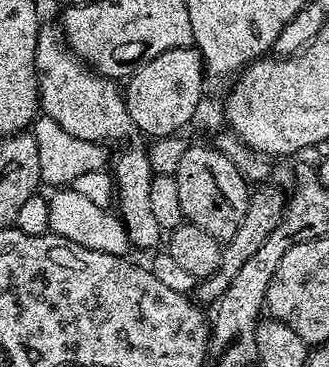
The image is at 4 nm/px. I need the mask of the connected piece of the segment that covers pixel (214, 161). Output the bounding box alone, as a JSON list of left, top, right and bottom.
[173,146,249,242]

